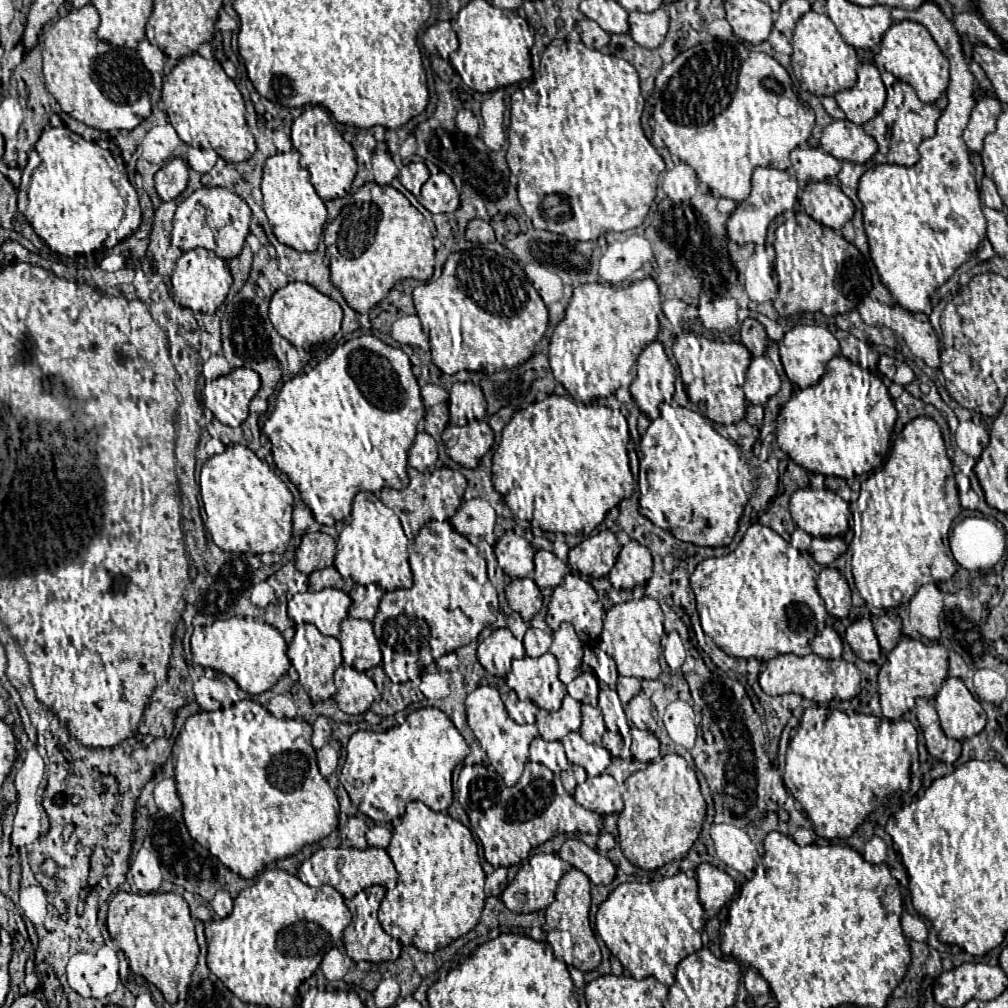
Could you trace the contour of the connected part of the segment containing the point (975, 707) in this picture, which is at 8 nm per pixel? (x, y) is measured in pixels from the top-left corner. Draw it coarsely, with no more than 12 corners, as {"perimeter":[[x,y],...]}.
{"perimeter":[[945,678],[935,708],[945,736],[959,742],[987,724],[961,678]]}

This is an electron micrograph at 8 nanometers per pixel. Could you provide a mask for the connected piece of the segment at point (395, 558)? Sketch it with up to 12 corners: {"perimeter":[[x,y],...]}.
{"perimeter":[[355,496],[335,568],[385,592],[411,588],[399,516]]}

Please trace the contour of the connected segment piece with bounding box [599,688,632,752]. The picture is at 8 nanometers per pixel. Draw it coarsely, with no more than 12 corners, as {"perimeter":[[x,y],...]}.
{"perimeter":[[599,692],[607,730],[621,734],[625,750],[632,744],[630,727],[617,692]]}

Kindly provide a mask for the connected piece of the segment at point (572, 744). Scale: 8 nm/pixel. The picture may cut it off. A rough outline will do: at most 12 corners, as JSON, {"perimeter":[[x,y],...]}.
{"perimeter":[[579,732],[563,740],[569,764],[599,776],[611,762],[603,746],[587,744]]}

